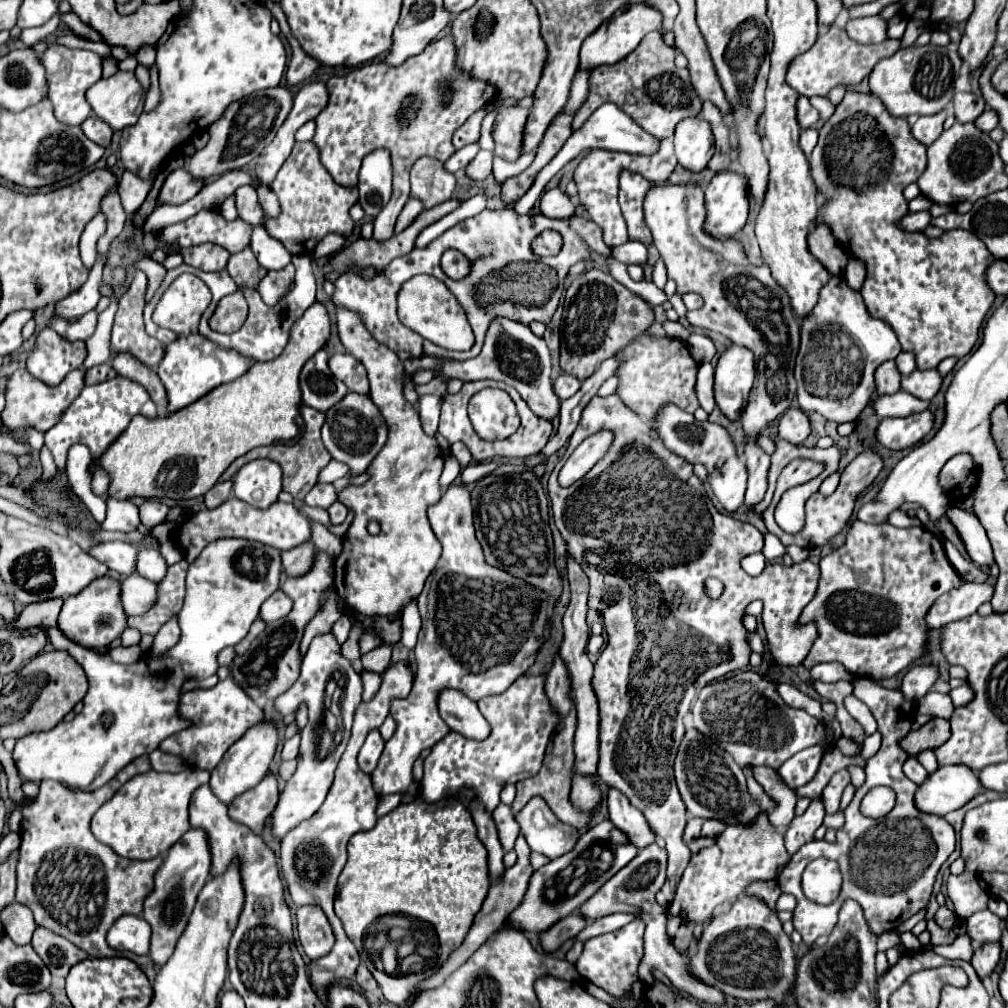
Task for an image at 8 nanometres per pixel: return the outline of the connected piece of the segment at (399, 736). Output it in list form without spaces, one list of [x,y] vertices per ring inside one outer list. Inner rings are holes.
[[[449,485],[445,495],[439,499],[439,503],[431,505],[427,509],[427,519],[431,523],[431,529],[435,537],[439,539],[443,553],[439,557],[439,563],[435,565],[435,571],[429,575],[421,595],[419,595],[419,613],[423,619],[423,627],[419,633],[419,641],[415,647],[415,659],[417,659],[417,675],[413,689],[407,699],[393,699],[390,706],[391,717],[395,719],[397,727],[393,737],[385,743],[383,755],[379,759],[379,765],[371,773],[373,789],[377,795],[389,795],[389,793],[405,793],[409,785],[413,783],[413,763],[421,755],[423,749],[433,747],[437,741],[441,741],[449,727],[443,723],[437,699],[439,691],[443,689],[457,689],[463,695],[467,695],[473,701],[479,701],[489,695],[503,693],[519,675],[523,675],[537,659],[537,651],[541,647],[543,629],[551,611],[551,599],[547,593],[539,591],[537,587],[527,585],[521,579],[511,577],[509,573],[491,567],[483,559],[483,549],[475,537],[473,527],[473,507],[469,499],[469,491],[463,485]]]

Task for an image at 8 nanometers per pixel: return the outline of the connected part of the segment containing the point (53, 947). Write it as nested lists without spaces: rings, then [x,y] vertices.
[[[37,927],[31,945],[39,953],[39,957],[49,965],[51,975],[55,979],[53,983],[61,983],[65,979],[71,969],[71,963],[75,965],[89,957],[83,949],[75,947],[71,941],[63,939],[61,935],[55,935],[45,927]]]

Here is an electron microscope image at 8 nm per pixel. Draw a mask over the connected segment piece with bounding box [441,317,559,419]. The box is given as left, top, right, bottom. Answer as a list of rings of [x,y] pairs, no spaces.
[[[497,317],[495,321],[491,321],[491,327],[487,329],[481,353],[469,361],[455,361],[441,357],[441,373],[449,379],[457,377],[461,381],[477,381],[477,379],[505,381],[507,385],[519,391],[519,395],[535,415],[543,419],[553,419],[555,415],[559,415],[559,399],[553,393],[549,379],[551,375],[549,349],[545,341],[537,337],[525,323]]]

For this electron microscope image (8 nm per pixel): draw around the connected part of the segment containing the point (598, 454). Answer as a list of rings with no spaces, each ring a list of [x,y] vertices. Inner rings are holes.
[[[599,431],[597,435],[591,435],[589,439],[585,439],[583,445],[579,445],[565,461],[559,473],[559,483],[571,485],[575,479],[581,479],[581,475],[607,453],[611,441],[613,441],[613,433],[609,431]]]

